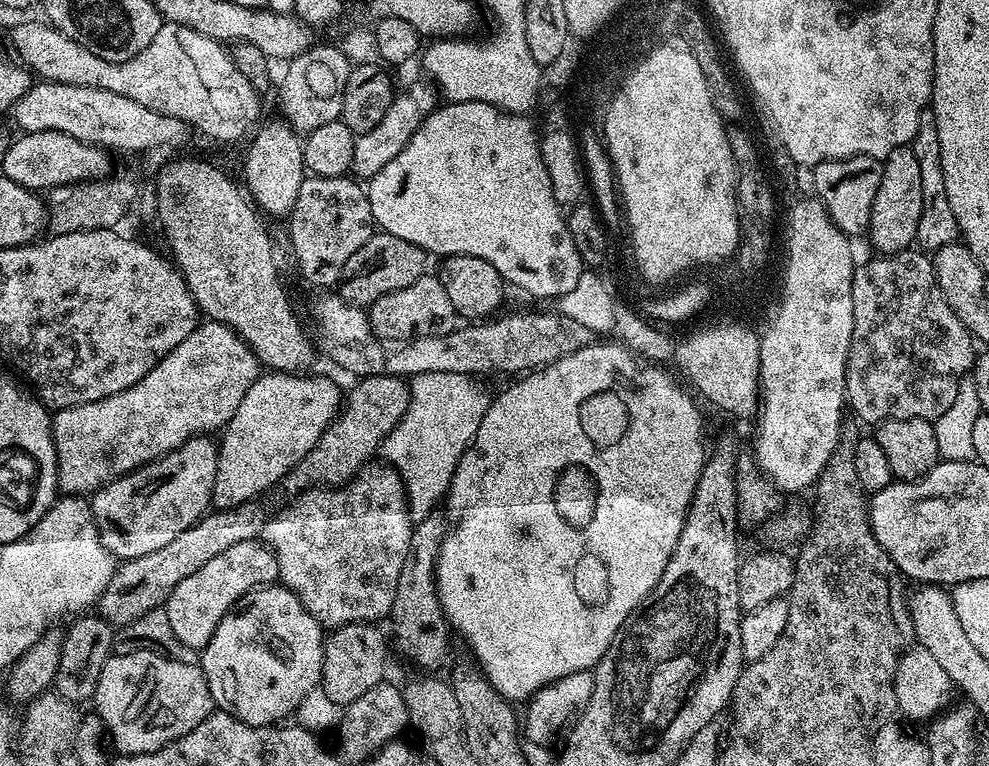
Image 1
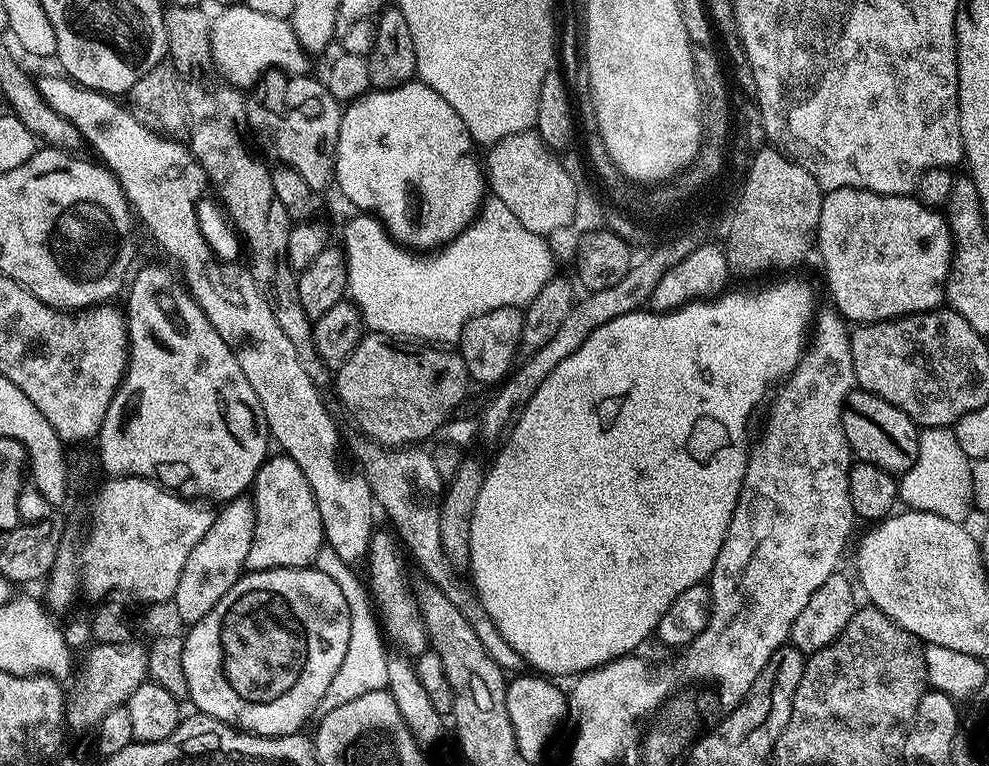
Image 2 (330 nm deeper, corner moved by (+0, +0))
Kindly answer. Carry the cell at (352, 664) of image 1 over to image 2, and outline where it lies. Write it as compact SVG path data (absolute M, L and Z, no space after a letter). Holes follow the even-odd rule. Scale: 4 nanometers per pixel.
M380 530L373 531L372 540L368 544L368 580L366 576L366 588L370 593L370 600L374 605L374 612L378 617L383 635L389 641L397 640L404 644L403 651L413 657L421 656L428 648L428 635L424 633L424 624L418 619L414 611L413 601L410 599L410 588L404 585L404 572L400 569L400 558L396 554L396 548L386 533Z

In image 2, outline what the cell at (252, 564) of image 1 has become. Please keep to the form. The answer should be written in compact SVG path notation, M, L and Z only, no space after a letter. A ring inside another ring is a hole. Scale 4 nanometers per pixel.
M283 454L269 455L256 473L254 481L254 503L256 506L256 525L254 538L250 542L250 550L246 561L248 572L265 572L271 568L307 568L320 552L320 544L325 543L322 518L318 514L316 499L310 488L310 482L302 474L298 462L294 462Z

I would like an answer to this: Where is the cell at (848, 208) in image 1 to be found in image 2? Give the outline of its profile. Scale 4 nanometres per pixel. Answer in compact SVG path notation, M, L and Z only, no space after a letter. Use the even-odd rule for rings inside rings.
M834 188L823 193L816 227L815 247L820 248L820 260L824 263L824 276L828 279L828 288L836 299L835 311L848 322L868 322L873 318L881 317L887 308L900 308L896 310L922 310L939 303L942 298L942 281L947 277L950 261L954 255L954 245L949 221L940 217L939 211L933 210L919 199L907 196L887 196L881 192L870 192L867 188Z

